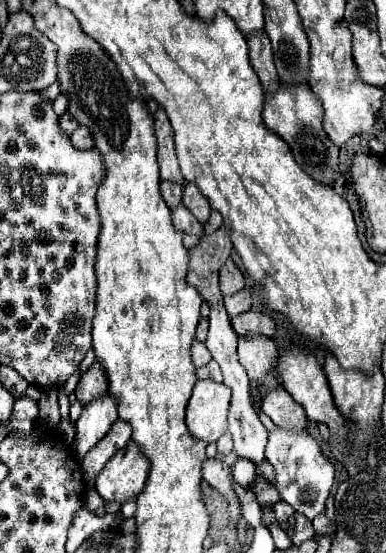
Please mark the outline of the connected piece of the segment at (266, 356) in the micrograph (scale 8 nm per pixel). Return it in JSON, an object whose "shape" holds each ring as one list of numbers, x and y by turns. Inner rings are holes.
{"shape":[[248,333,238,337,238,361,244,365,248,377,260,383,260,393,266,393,266,389,280,385,278,379,272,377,276,357,276,345,266,335]]}

